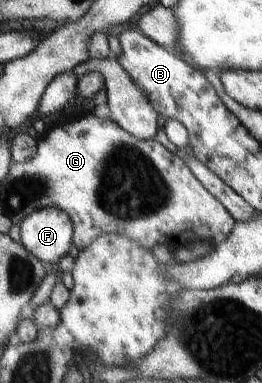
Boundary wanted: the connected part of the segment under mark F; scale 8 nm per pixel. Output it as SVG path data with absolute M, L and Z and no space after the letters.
M55 206L33 212L20 227L21 244L45 265L57 263L73 248L73 222Z

